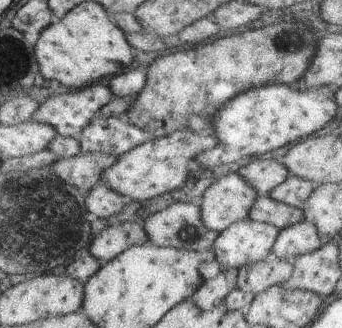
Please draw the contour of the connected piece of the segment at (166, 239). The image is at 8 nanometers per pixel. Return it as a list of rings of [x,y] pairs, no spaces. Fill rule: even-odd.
[[[179,202],[172,203],[161,211],[148,214],[141,218],[149,242],[159,248],[176,248],[185,251],[203,251],[211,249],[215,238],[218,236],[216,231],[210,230],[201,219],[201,210],[196,203]]]

